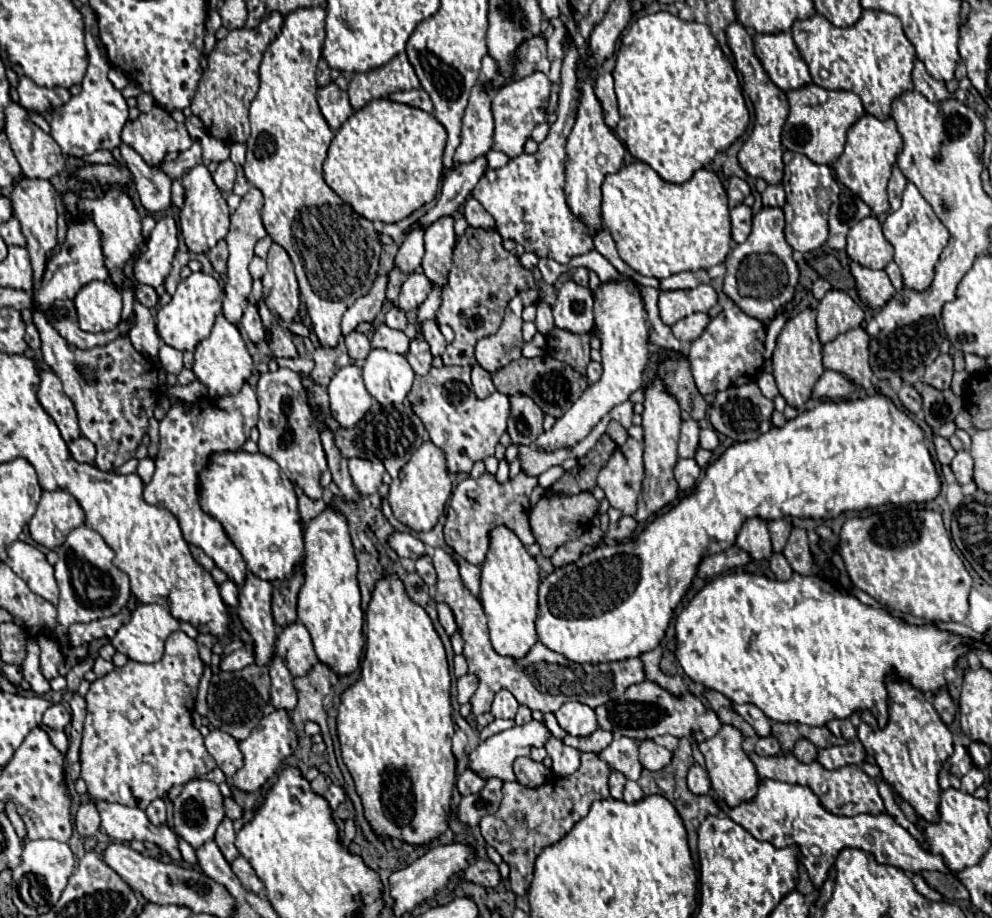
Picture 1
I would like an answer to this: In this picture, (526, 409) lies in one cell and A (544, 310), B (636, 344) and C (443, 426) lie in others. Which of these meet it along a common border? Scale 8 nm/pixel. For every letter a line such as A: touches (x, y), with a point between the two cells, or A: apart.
A: apart
B: touches (538, 436)
C: touches (509, 413)

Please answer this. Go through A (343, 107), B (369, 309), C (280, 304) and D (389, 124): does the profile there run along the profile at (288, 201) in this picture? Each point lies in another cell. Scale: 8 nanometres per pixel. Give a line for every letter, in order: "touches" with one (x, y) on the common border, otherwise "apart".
A: touches (322, 113)
B: touches (352, 305)
C: touches (293, 269)
D: touches (334, 190)

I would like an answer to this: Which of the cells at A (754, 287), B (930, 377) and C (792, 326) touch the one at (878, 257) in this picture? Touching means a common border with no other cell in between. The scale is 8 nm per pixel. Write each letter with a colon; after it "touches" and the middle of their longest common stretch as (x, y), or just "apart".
A: apart
B: apart
C: apart

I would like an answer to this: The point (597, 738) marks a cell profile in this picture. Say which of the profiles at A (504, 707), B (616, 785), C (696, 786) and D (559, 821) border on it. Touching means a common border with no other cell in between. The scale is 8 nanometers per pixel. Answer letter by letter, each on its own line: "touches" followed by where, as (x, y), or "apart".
A: apart
B: apart
C: apart
D: touches (589, 752)

